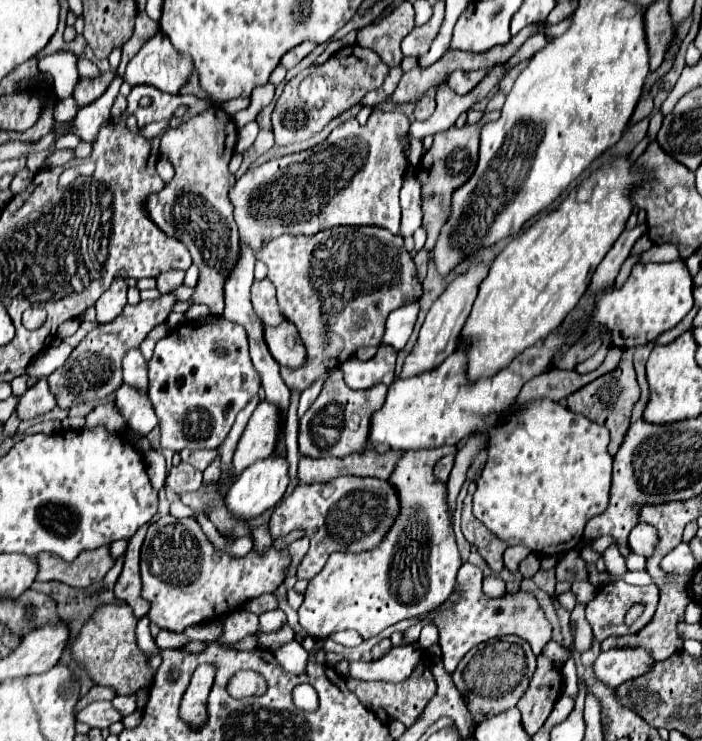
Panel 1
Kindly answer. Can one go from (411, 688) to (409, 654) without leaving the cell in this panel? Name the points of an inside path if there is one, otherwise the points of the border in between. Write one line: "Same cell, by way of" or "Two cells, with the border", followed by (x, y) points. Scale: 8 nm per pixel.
Two cells, with the border (346, 678), (364, 681), (384, 680), (392, 683), (405, 681), (410, 678), (412, 671), (417, 667), (424, 651)

